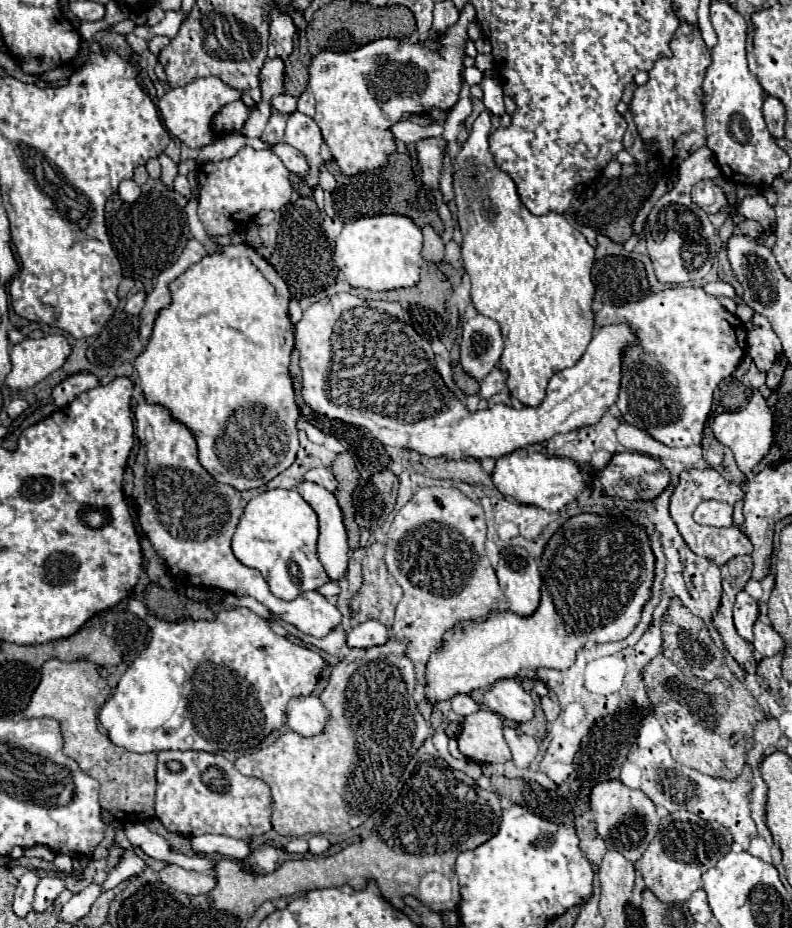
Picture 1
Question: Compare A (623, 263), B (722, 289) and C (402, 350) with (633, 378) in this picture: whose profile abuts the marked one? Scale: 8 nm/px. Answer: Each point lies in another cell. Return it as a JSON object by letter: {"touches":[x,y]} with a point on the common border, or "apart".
{"A":{"touches":[624,302]},"B":{"touches":[709,293]},"C":{"touches":[625,350]}}

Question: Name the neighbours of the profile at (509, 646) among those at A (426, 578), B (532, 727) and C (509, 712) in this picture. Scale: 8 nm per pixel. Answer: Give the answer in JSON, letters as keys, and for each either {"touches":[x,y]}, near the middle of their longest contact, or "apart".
{"A":{"touches":[460,621]},"B":"apart","C":{"touches":[500,680]}}

